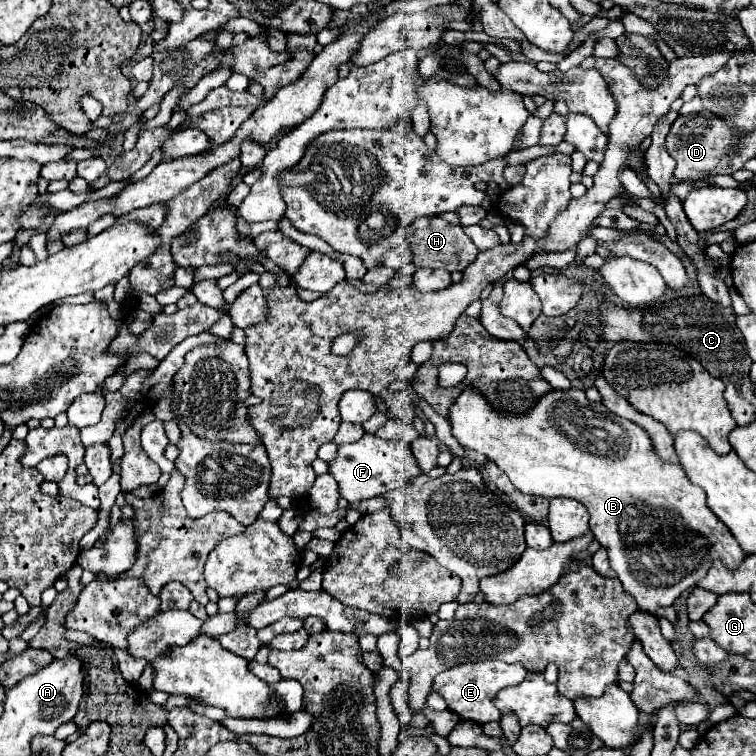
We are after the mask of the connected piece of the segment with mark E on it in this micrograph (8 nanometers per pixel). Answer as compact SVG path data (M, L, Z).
M479 661L479 663L465 663L453 669L447 669L435 677L433 689L441 693L453 713L461 719L475 721L479 725L489 721L499 721L501 713L493 705L493 697L511 685L519 685L525 679L527 671L521 663L501 663L501 661Z

